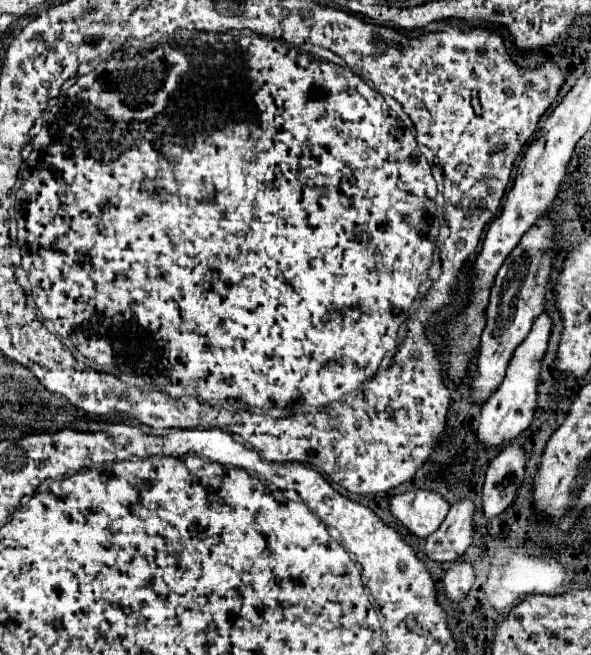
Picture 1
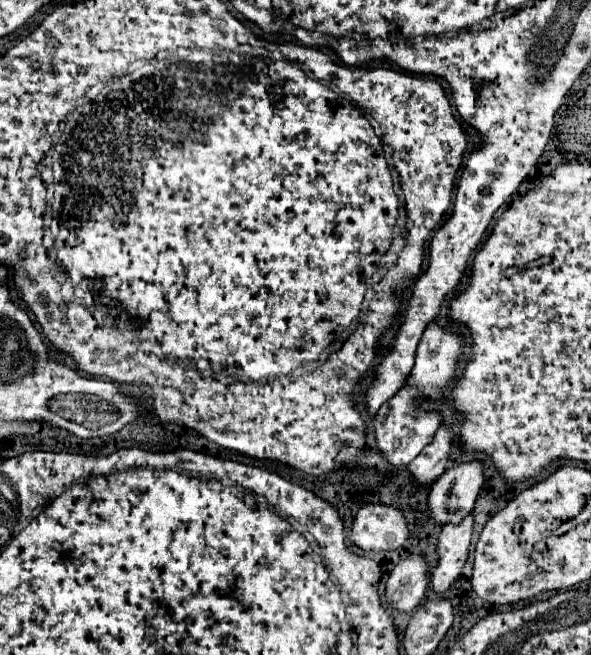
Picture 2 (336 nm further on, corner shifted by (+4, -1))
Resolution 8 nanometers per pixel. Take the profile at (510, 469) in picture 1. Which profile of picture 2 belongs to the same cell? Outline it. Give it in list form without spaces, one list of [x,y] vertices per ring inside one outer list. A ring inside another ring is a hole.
[[[468,514],[460,524],[446,524],[440,532],[438,542],[438,566],[432,570],[432,590],[436,594],[450,588],[460,576],[470,550],[474,514]]]

